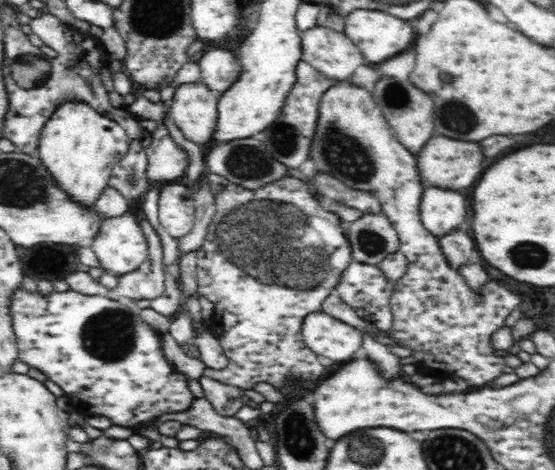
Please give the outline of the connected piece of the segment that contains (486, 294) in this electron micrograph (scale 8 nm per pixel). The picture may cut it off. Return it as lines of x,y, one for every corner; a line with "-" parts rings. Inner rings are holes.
349,79
332,81
332,86
318,103
318,121
310,145
314,145
314,155
310,157
316,165
316,171
330,171
330,175
342,179
344,185
374,194
380,202
381,213
390,220
397,232
399,251
406,256
407,269
406,274
395,283
395,291
390,299
393,323
386,330
384,339
390,339
394,347
402,347
402,351
406,351
406,359
410,359
410,367
414,367
418,375
426,375
426,379
458,379
458,383
466,383
470,391
480,391
482,385
489,382
488,379
502,375
505,367
502,351
490,344
490,335
494,331
506,331
506,319
510,319
512,311
522,307
522,295
518,295
514,287
500,287
498,283
488,281
482,289
482,301
479,301
477,293
467,287
458,267
453,267
446,260
439,247
439,239
422,224
419,210
426,187
422,185
421,175
418,174
417,161
414,155
410,155
410,150
406,151
407,147
395,138
371,92

